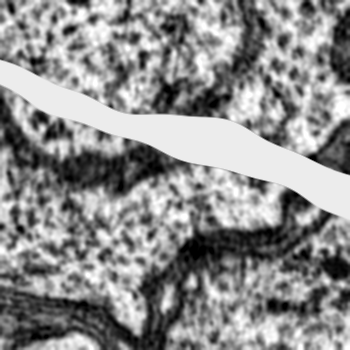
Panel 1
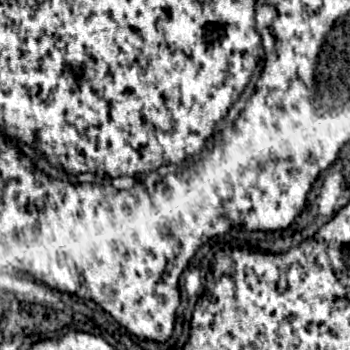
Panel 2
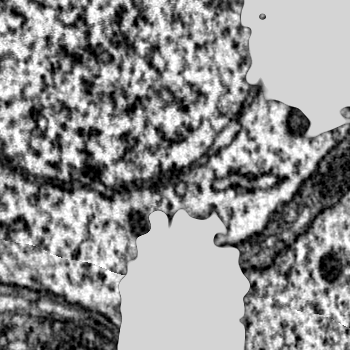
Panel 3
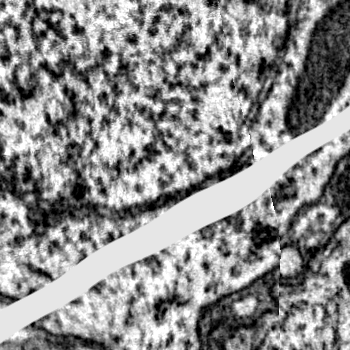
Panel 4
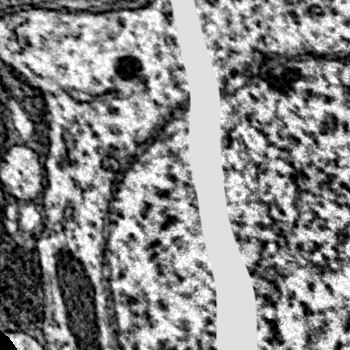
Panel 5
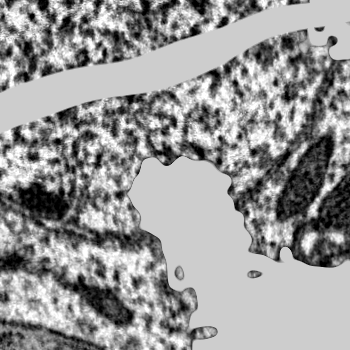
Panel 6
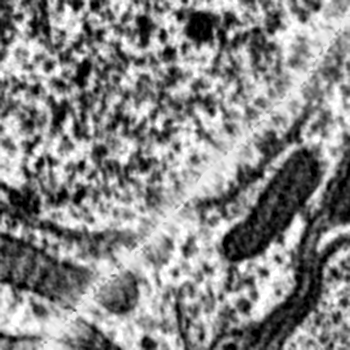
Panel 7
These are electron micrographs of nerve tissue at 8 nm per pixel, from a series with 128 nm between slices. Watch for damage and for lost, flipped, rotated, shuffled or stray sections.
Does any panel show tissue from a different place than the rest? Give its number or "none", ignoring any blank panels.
none

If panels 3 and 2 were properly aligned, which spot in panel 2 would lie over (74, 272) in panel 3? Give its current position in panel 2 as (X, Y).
(67, 262)

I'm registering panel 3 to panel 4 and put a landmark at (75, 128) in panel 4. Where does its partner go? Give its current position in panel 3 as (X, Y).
(64, 120)

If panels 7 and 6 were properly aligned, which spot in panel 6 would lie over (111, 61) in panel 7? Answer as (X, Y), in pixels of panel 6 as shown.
(108, 31)

